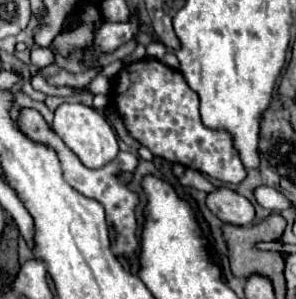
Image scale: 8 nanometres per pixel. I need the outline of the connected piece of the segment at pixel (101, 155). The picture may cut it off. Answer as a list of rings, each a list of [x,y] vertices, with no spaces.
[[[61,104],[55,110],[55,120],[51,128],[61,136],[61,140],[77,154],[77,158],[91,170],[105,166],[117,156],[117,136],[111,130],[109,122],[91,106],[83,104]]]

